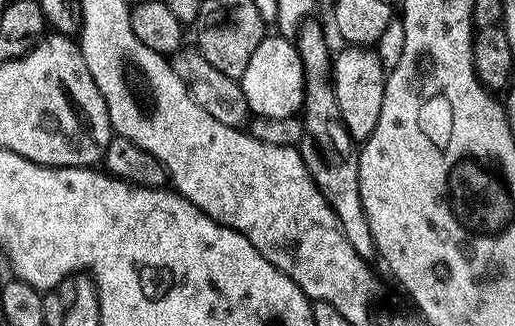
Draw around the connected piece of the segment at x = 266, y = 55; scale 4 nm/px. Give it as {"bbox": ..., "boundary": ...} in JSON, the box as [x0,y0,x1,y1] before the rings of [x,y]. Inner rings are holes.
{"bbox":[239,33,304,117],"boundary":[[[279,33],[265,34],[264,39],[254,49],[246,65],[246,73],[239,79],[242,93],[246,93],[248,110],[256,117],[299,116],[304,106],[304,70],[302,57],[295,42],[285,39]]]}

